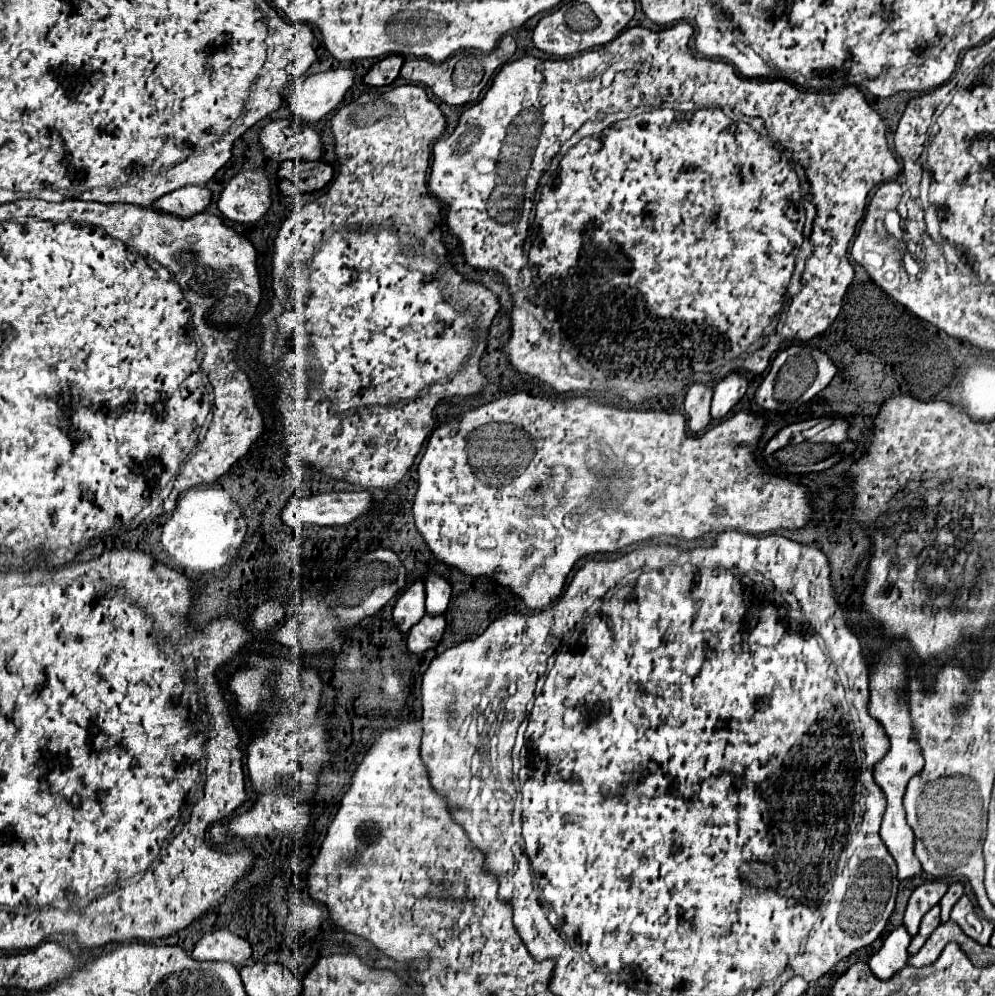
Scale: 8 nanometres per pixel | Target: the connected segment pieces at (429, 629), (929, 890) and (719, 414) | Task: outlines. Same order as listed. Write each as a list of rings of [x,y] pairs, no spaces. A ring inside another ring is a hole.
[[[424,615],[410,631],[408,631],[408,651],[410,653],[424,653],[438,645],[446,631],[446,617],[444,615]]]
[[[930,881],[930,883],[924,883],[924,885],[914,889],[914,893],[910,895],[910,901],[908,901],[906,915],[904,915],[904,925],[906,925],[906,929],[910,929],[912,935],[918,933],[922,917],[936,903],[940,903],[940,899],[944,897],[946,889],[948,889],[946,881]]]
[[[730,373],[730,377],[724,377],[714,387],[714,399],[710,409],[712,419],[724,419],[728,411],[744,397],[746,389],[748,389],[748,381],[740,373]]]

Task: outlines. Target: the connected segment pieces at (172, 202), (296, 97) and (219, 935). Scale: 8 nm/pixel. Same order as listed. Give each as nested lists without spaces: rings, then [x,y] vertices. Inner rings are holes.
[[[186,187],[178,189],[174,193],[166,193],[166,197],[160,197],[154,201],[154,209],[180,215],[180,217],[190,217],[194,213],[202,213],[212,199],[212,193],[206,187]]]
[[[332,69],[304,79],[300,91],[288,95],[292,113],[302,121],[318,121],[338,109],[354,85],[352,69]]]
[[[216,929],[202,935],[192,951],[192,957],[196,961],[228,961],[234,967],[242,967],[250,959],[250,955],[250,943],[226,929]]]

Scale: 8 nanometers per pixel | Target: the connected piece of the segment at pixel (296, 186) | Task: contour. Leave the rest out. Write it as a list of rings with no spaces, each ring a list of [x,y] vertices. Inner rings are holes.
[[[286,161],[280,165],[280,191],[284,195],[292,195],[296,191],[316,191],[322,189],[334,175],[334,165],[322,161]]]

